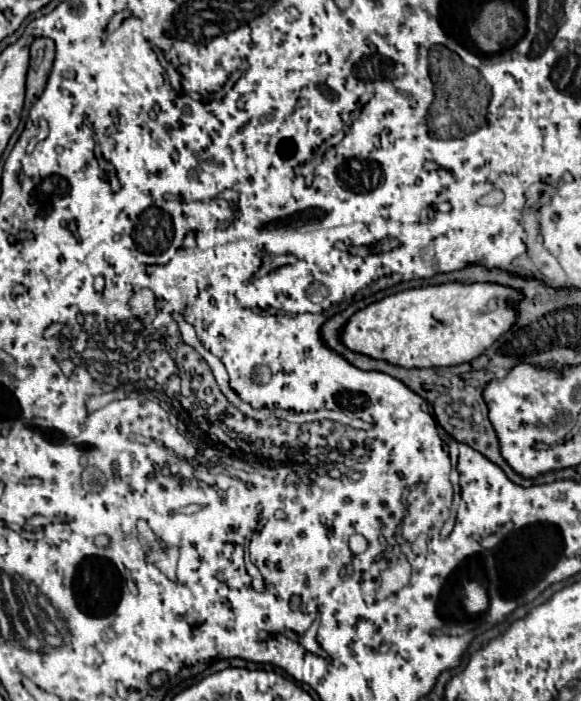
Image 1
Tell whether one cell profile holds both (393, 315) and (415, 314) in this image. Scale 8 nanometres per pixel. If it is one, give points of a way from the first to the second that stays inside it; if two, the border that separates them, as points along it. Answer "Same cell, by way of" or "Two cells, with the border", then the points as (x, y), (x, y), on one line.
Same cell, by way of (397, 323), (405, 319)

